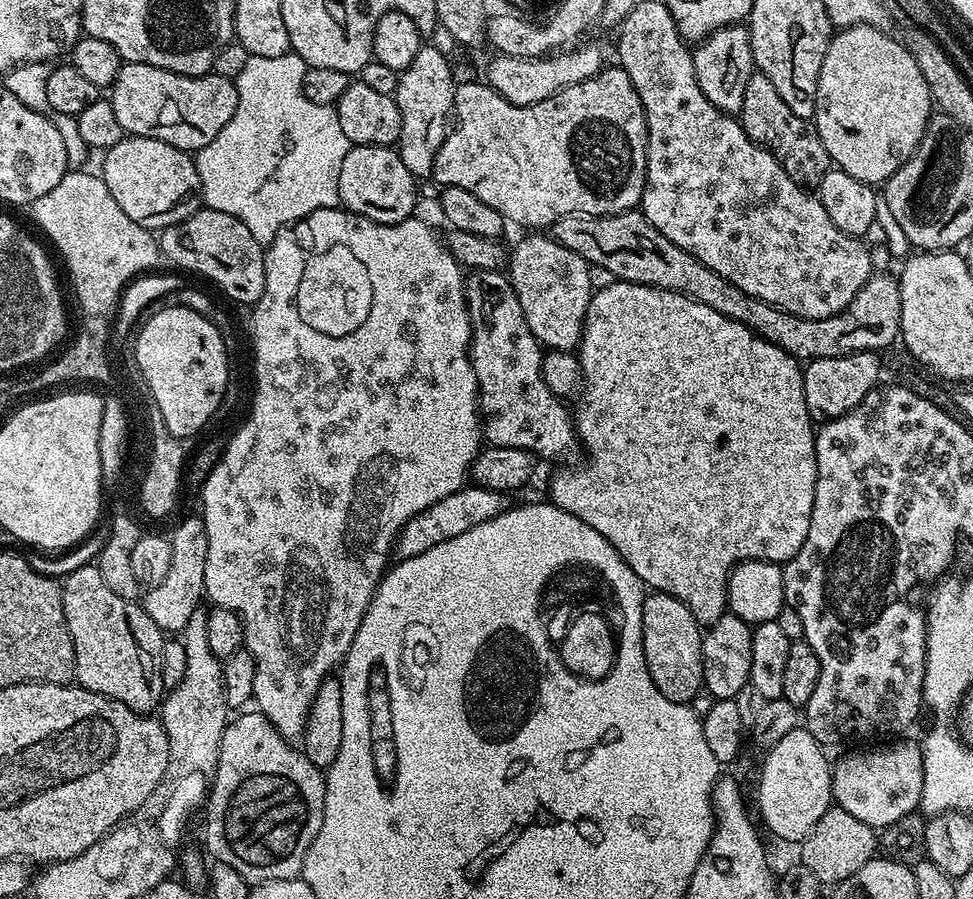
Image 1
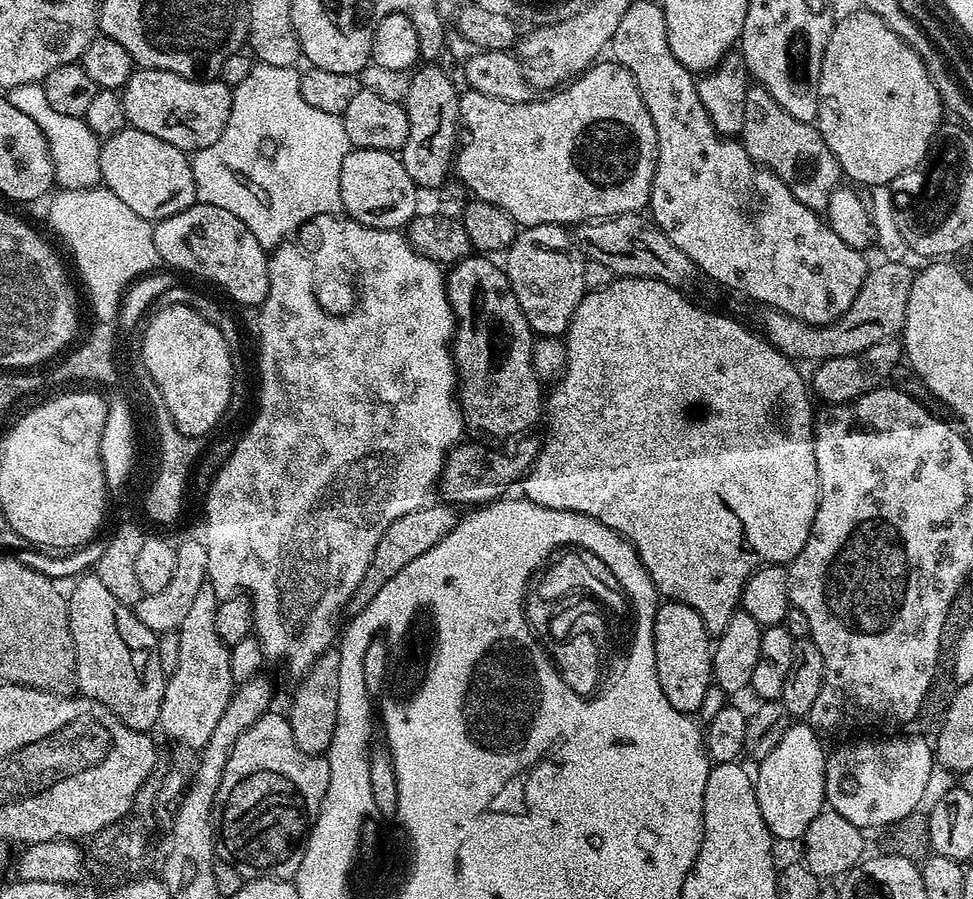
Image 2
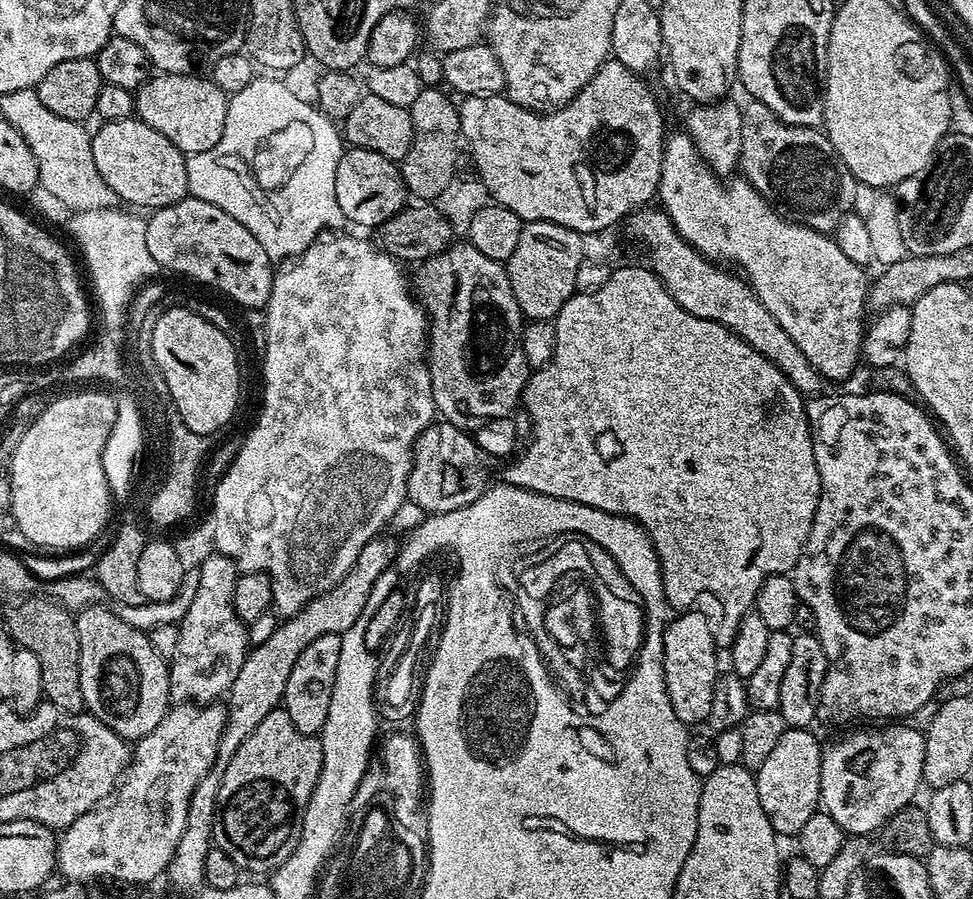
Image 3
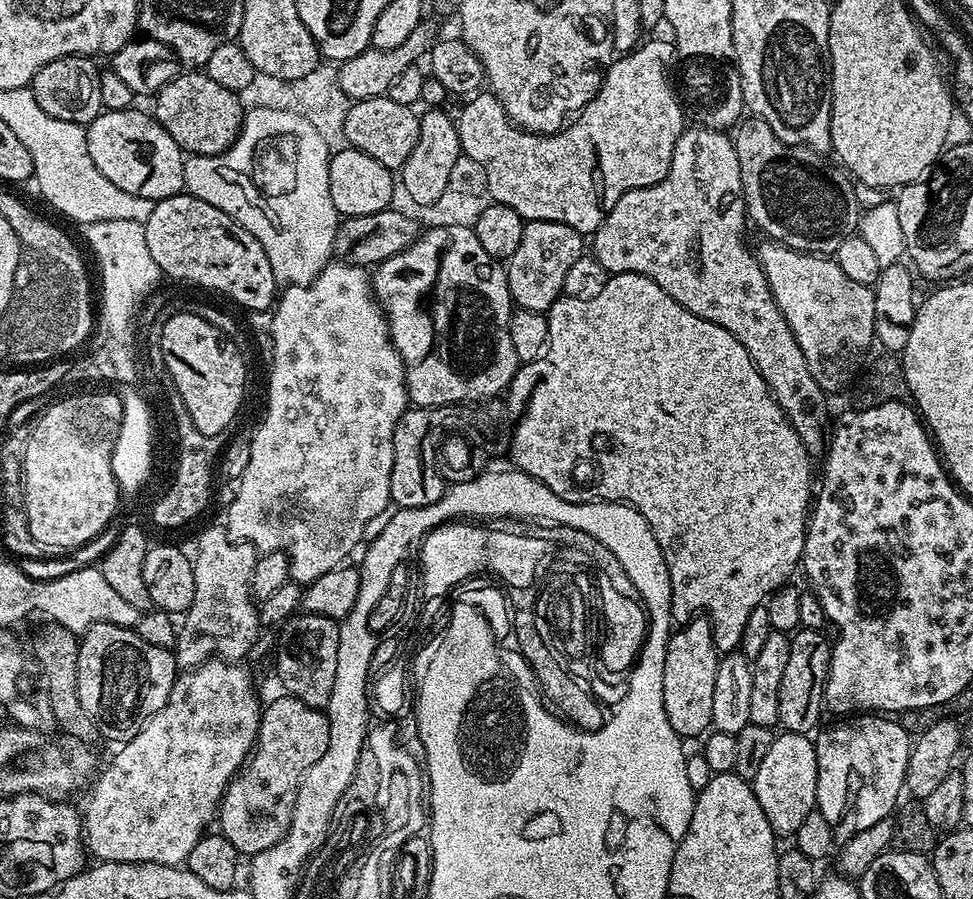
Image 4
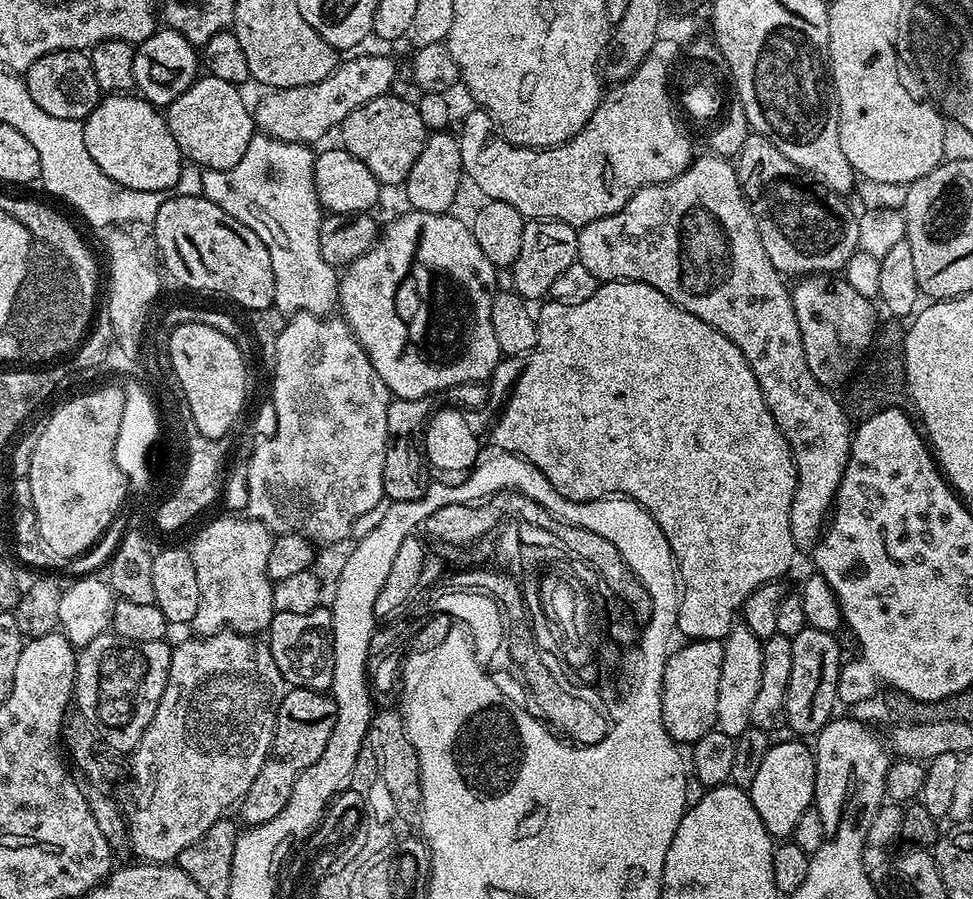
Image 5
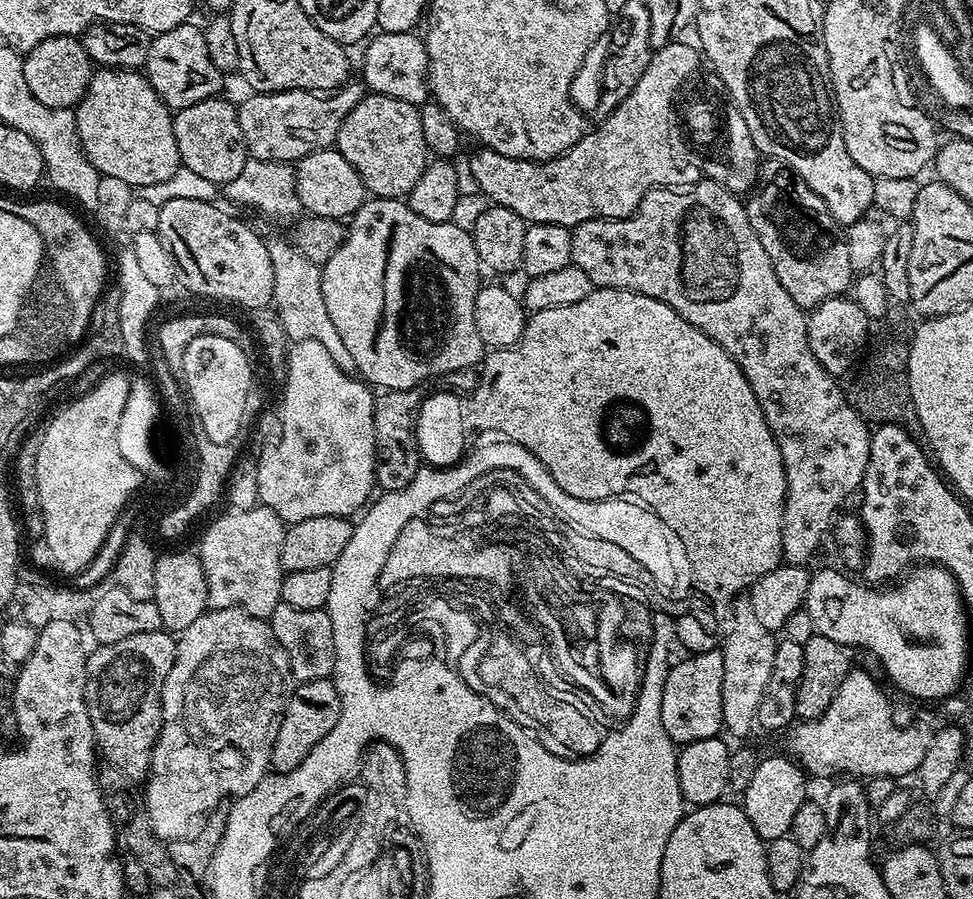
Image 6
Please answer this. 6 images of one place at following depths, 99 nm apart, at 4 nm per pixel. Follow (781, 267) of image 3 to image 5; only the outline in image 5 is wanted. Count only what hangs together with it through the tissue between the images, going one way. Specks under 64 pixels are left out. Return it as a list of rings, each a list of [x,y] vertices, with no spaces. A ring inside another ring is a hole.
[[[832,274],[797,279],[791,285],[790,291],[792,305],[798,314],[798,330],[802,330],[802,350],[806,350],[806,366],[810,366],[810,374],[814,374],[814,378],[818,378],[818,382],[829,390],[836,390],[839,384],[847,385],[857,375],[862,361],[869,355],[875,341],[878,331],[877,305],[858,294],[858,290],[854,290],[848,280]]]

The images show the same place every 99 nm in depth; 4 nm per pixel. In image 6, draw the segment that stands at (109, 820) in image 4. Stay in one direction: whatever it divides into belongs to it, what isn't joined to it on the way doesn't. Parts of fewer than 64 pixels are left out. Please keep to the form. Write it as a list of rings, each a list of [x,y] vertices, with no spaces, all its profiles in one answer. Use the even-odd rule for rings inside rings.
[[[213,608],[206,610],[191,626],[186,626],[184,632],[179,633],[176,640],[174,666],[170,666],[170,674],[166,674],[160,695],[160,705],[162,706],[160,736],[152,751],[152,761],[148,767],[146,783],[143,785],[143,787],[145,786],[144,793],[142,793],[144,805],[150,814],[150,826],[159,840],[171,842],[184,839],[193,831],[192,820],[199,821],[201,818],[207,817],[208,813],[213,812],[218,805],[225,803],[229,798],[245,796],[247,792],[254,790],[254,786],[258,786],[258,782],[262,782],[264,777],[269,775],[274,738],[278,738],[278,726],[284,717],[293,687],[290,658],[286,654],[286,650],[282,650],[280,641],[274,638],[271,623],[267,619],[252,616],[240,608]]]

